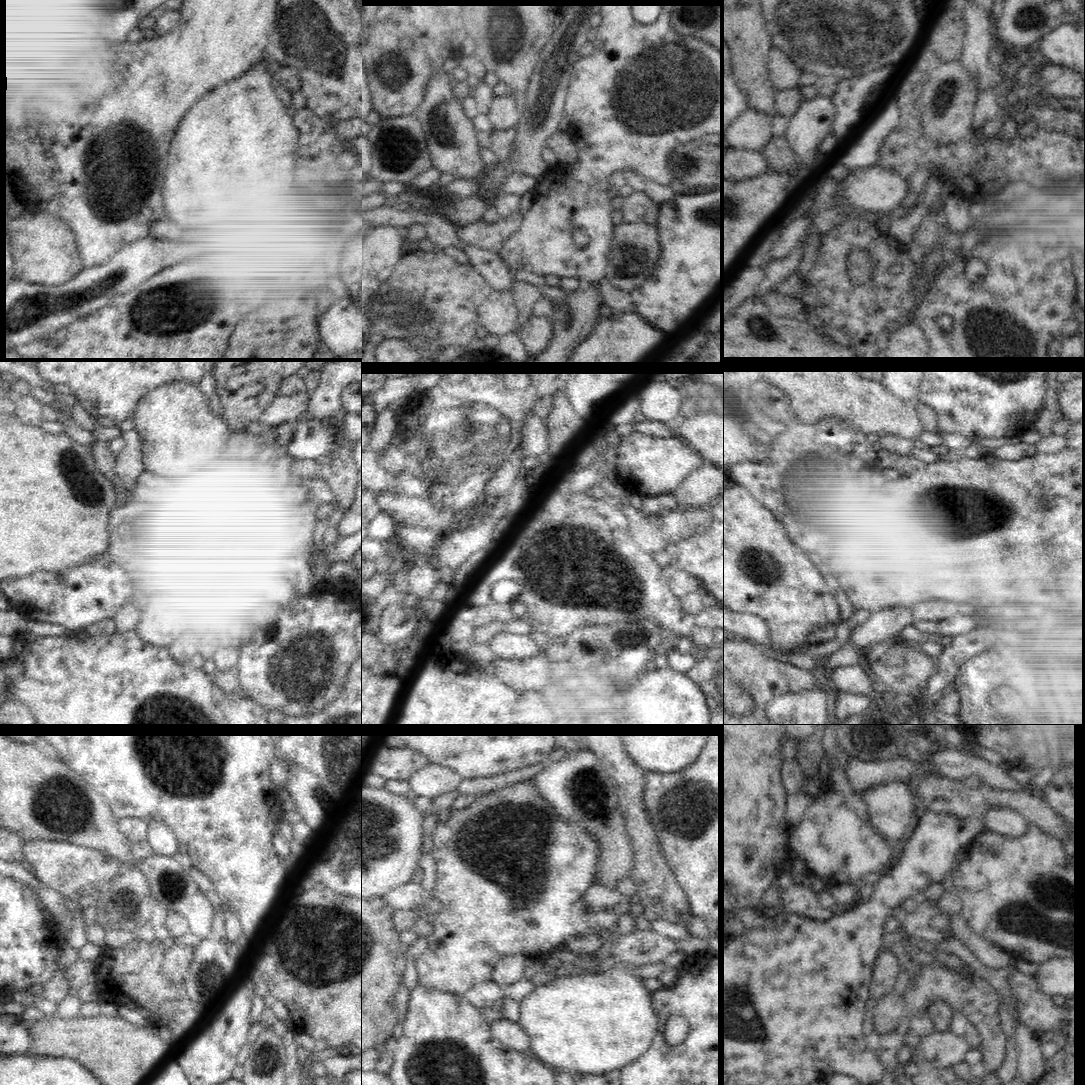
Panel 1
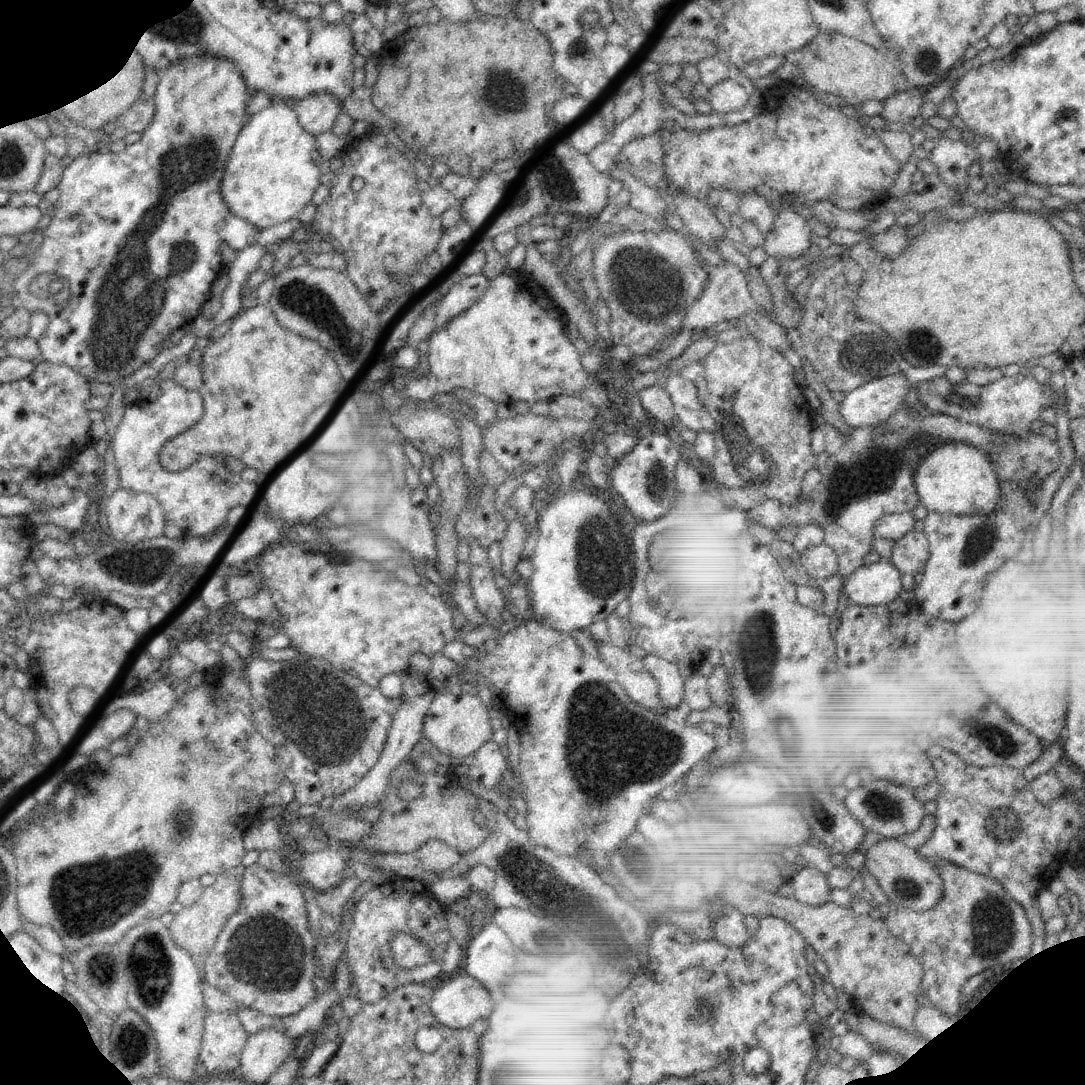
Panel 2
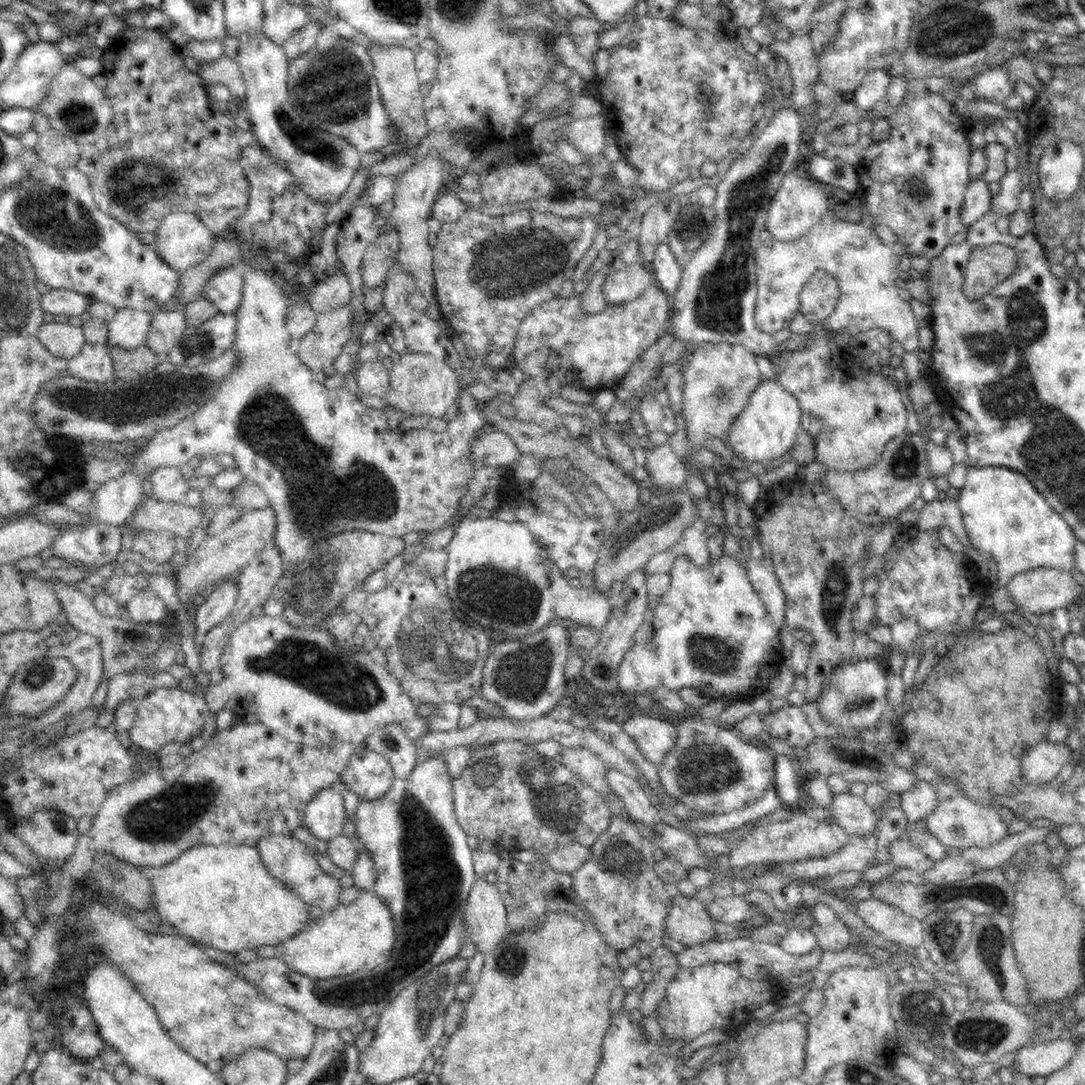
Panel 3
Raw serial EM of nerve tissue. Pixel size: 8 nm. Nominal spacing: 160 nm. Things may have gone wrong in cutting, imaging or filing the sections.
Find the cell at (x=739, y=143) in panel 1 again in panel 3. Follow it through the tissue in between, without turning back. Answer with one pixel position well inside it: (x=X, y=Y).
(x=129, y=329)

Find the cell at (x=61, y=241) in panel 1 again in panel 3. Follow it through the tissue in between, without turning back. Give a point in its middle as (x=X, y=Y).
(x=259, y=1075)

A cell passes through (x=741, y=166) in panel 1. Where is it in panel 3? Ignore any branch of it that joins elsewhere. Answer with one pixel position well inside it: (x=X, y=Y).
(x=167, y=325)

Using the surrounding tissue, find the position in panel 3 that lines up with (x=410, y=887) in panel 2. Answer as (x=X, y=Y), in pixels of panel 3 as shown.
(x=314, y=250)

